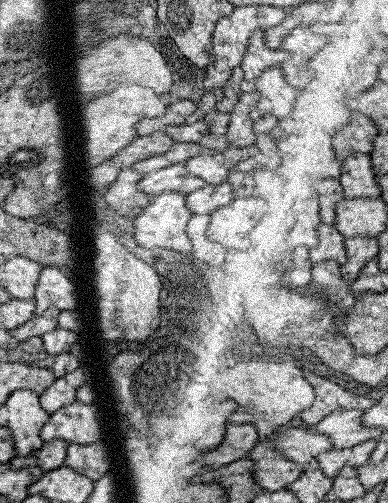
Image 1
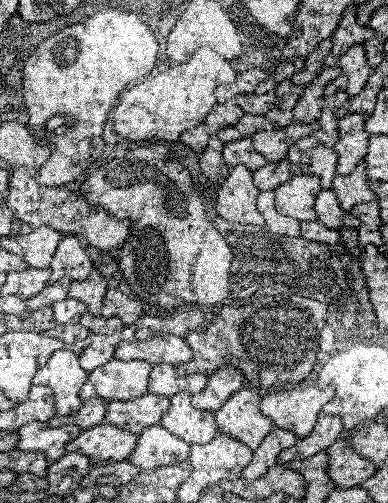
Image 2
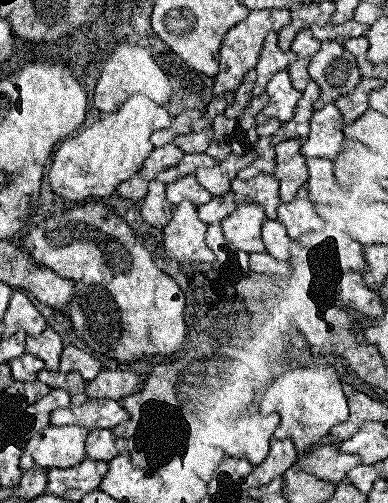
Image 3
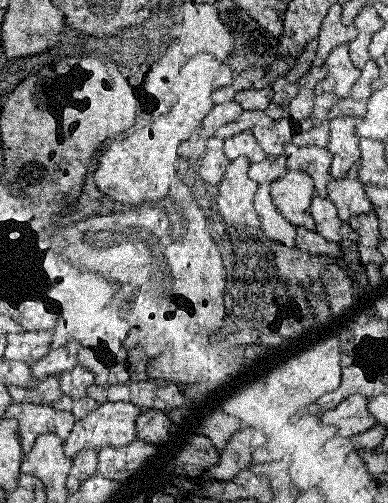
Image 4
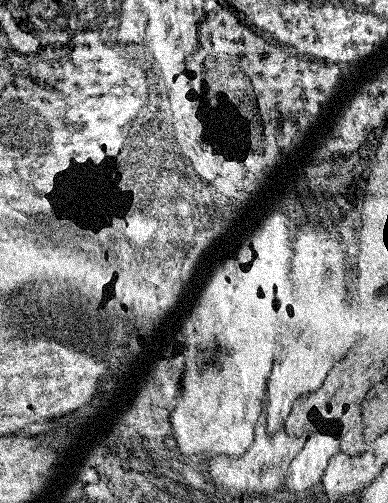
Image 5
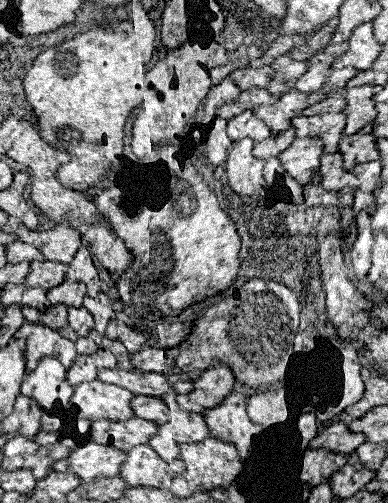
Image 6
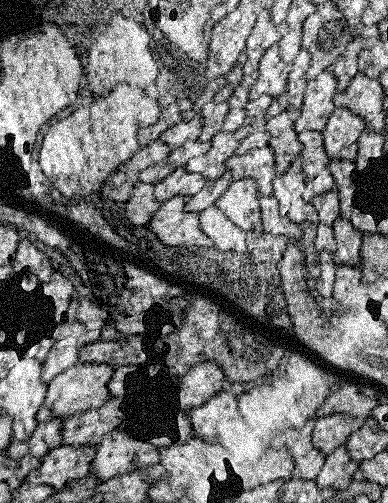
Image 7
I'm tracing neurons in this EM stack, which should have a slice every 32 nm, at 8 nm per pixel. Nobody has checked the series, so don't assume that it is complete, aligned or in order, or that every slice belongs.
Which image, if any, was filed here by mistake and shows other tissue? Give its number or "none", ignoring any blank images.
5

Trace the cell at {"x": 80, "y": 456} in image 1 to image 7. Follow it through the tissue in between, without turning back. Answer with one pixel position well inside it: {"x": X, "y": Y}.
{"x": 90, "y": 428}

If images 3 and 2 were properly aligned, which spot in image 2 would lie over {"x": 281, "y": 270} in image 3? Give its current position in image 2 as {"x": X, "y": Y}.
{"x": 331, "y": 236}

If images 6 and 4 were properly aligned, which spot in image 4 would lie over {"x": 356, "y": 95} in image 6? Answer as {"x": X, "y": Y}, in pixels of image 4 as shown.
{"x": 338, "y": 125}

